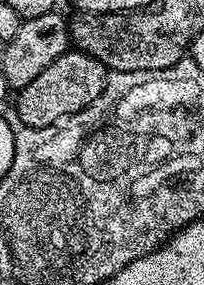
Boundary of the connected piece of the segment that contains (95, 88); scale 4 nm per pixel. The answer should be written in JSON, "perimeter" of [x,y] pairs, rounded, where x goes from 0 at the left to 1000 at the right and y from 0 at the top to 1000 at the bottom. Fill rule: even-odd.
{"perimeter":[[[343,175],[314,182],[191,274],[132,288],[132,302],[78,326],[78,418],[103,421],[142,449],[225,449],[275,435],[324,407],[358,407],[387,386],[446,372],[505,330],[525,246],[466,204],[417,182]]]}

